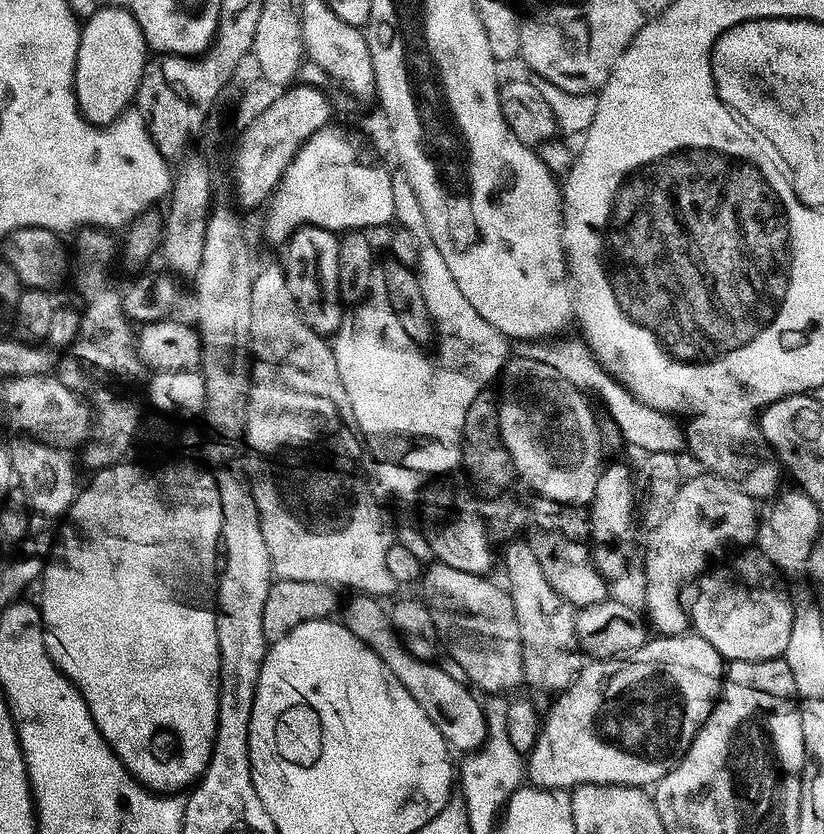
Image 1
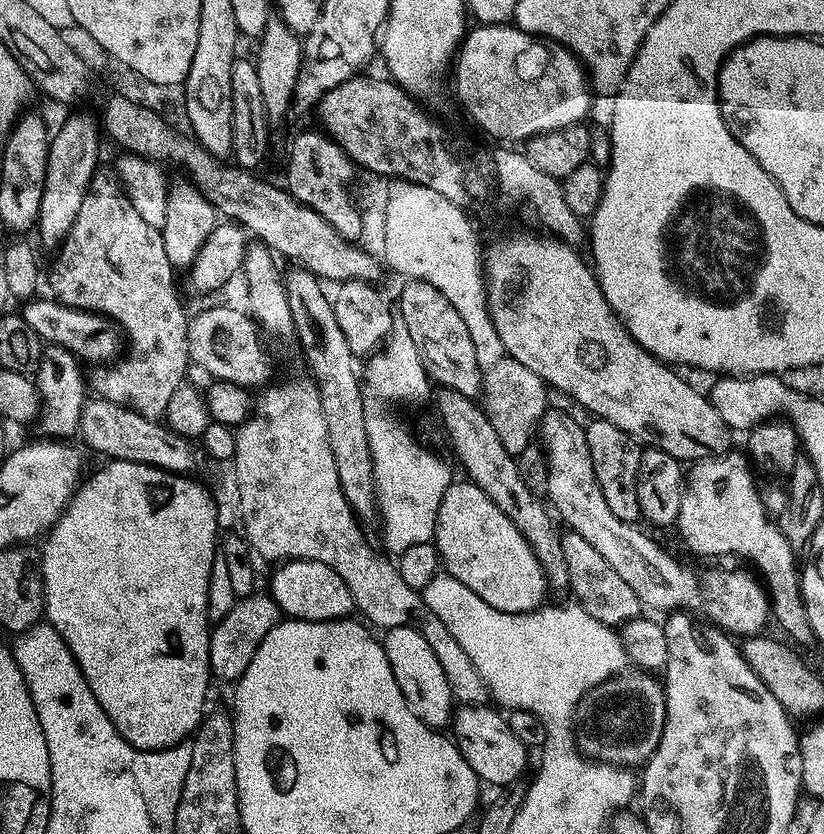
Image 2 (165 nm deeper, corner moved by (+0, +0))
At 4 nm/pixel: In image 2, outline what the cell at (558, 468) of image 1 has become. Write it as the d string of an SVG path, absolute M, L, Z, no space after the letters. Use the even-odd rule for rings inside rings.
M556 410L549 411L540 422L538 440L548 462L547 499L561 521L569 524L572 532L582 534L615 572L638 594L645 609L671 614L681 610L701 608L707 619L733 638L751 638L765 631L772 616L770 593L751 571L712 572L704 581L692 568L675 560L662 545L651 540L636 524L619 520L602 494L602 486L594 474L594 458L588 445L585 425L575 424Z

